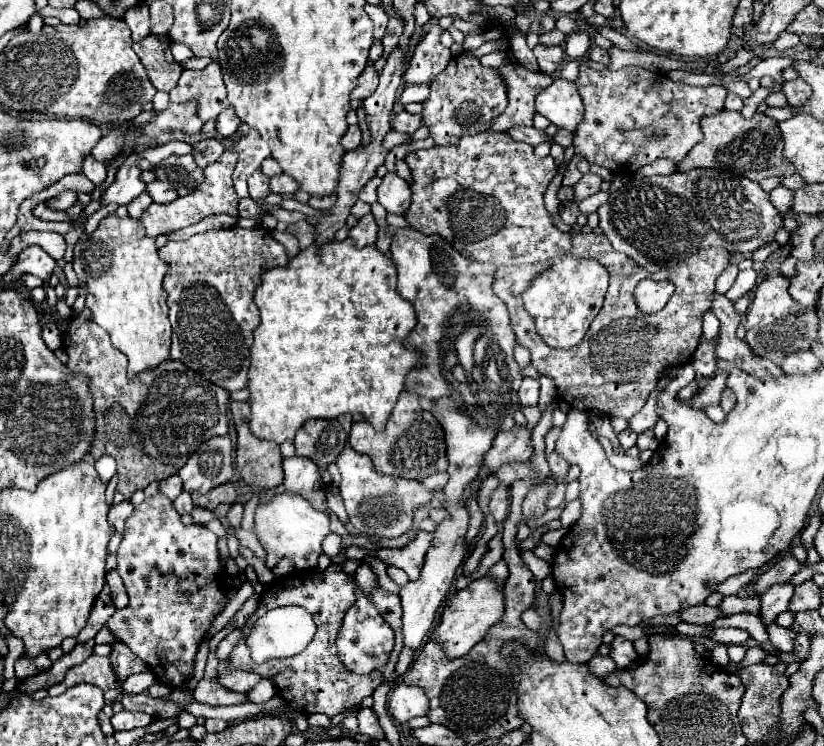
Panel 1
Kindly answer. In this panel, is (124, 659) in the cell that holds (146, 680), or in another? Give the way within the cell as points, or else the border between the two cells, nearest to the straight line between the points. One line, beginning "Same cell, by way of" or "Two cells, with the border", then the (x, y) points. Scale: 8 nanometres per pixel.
Two cells, with the border (121, 683), (124, 682), (126, 678), (129, 678), (131, 675), (141, 674), (147, 672), (149, 669)

